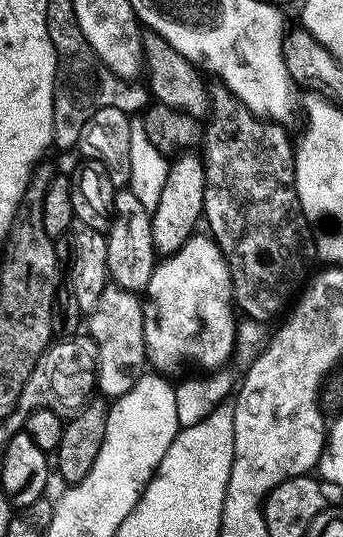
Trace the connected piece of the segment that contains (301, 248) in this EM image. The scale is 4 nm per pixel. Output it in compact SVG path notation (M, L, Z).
M212 84L209 92L211 112L201 142L201 156L205 162L203 221L211 228L208 229L209 236L219 244L227 261L234 304L255 321L271 321L292 304L312 272L311 264L317 261L315 234L305 219L305 211L299 202L300 189L295 186L293 141L291 143L287 138L288 130L284 126L250 113L245 103L241 103L223 85Z

